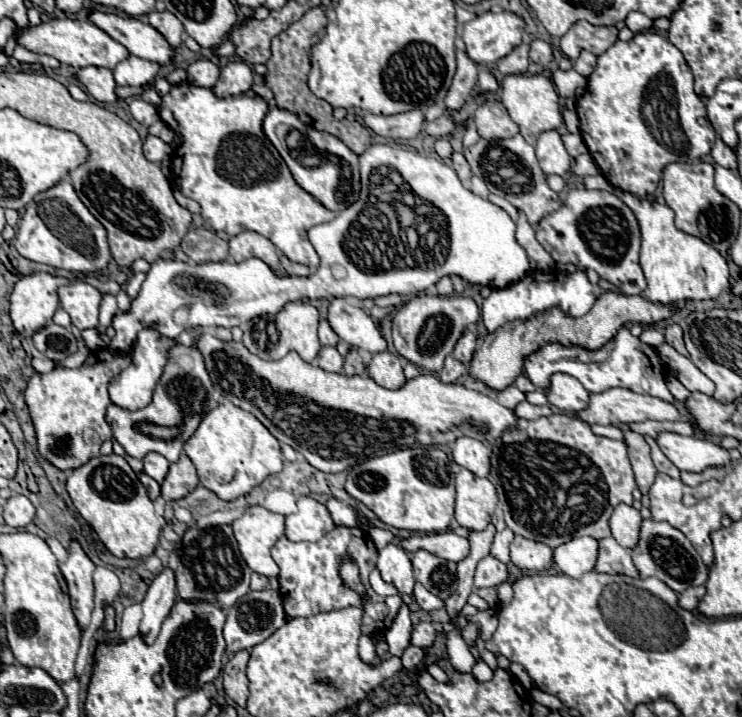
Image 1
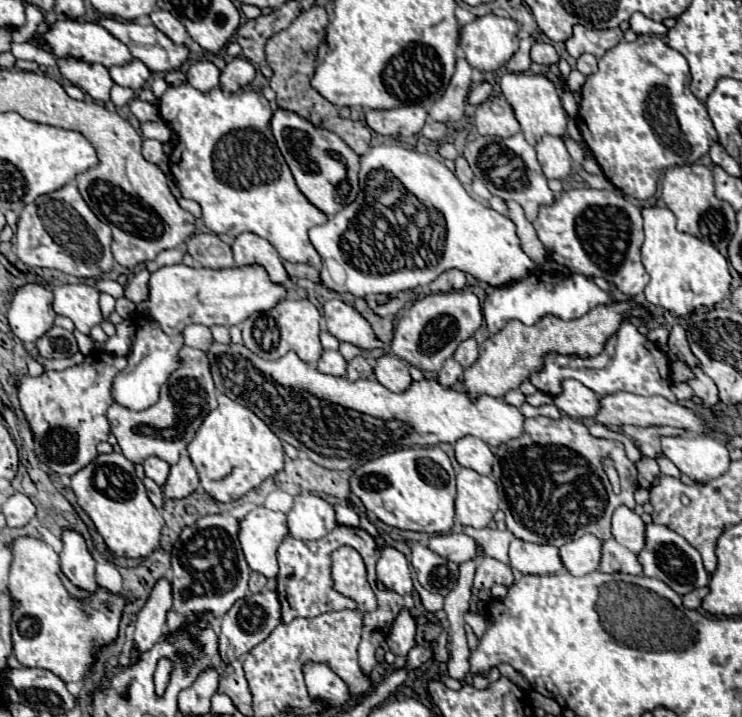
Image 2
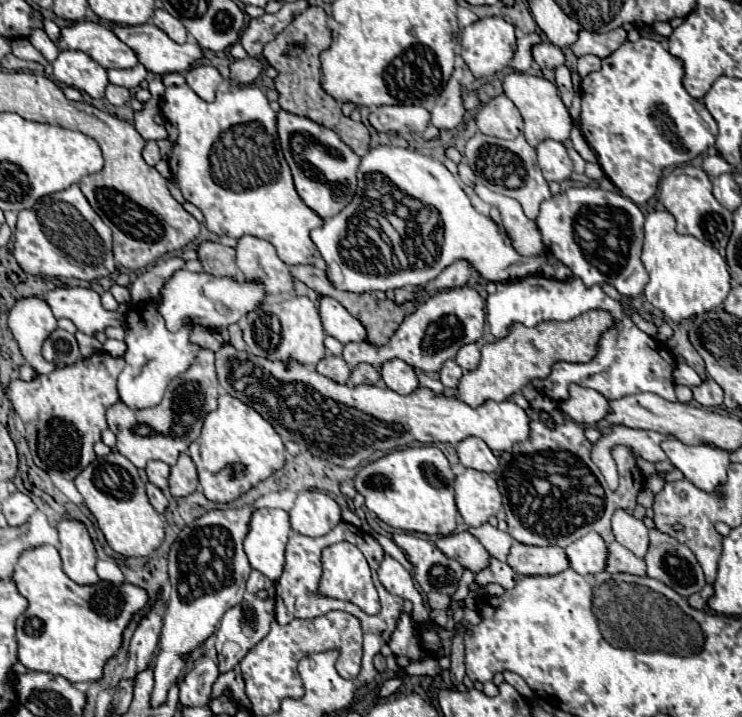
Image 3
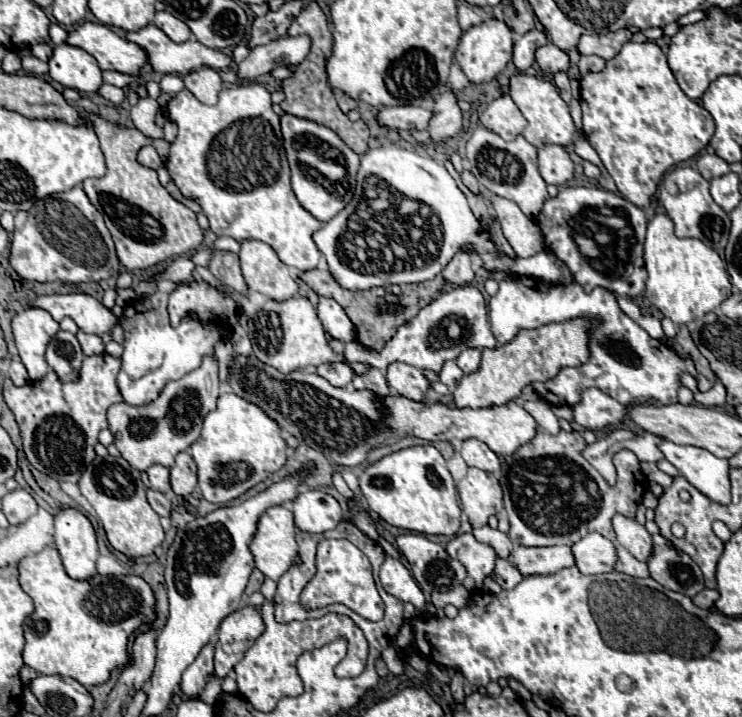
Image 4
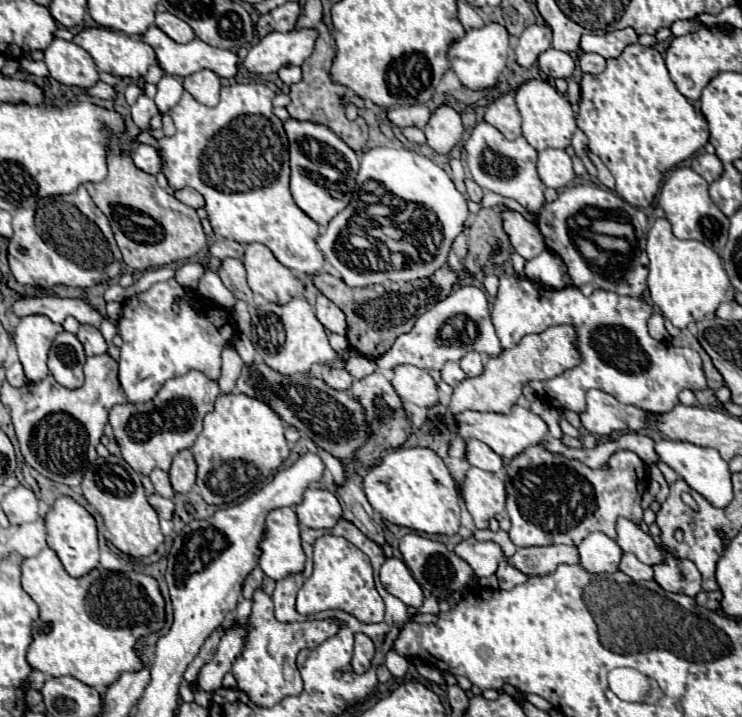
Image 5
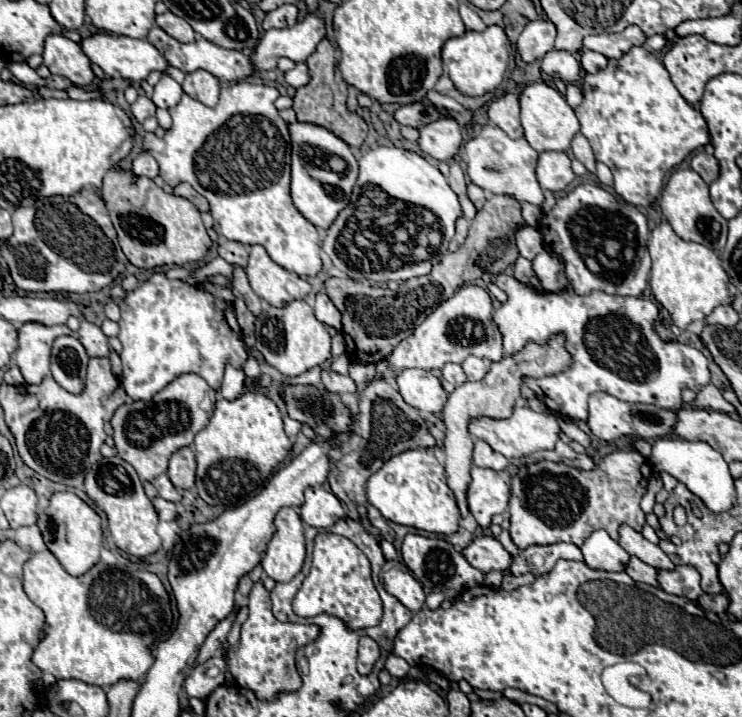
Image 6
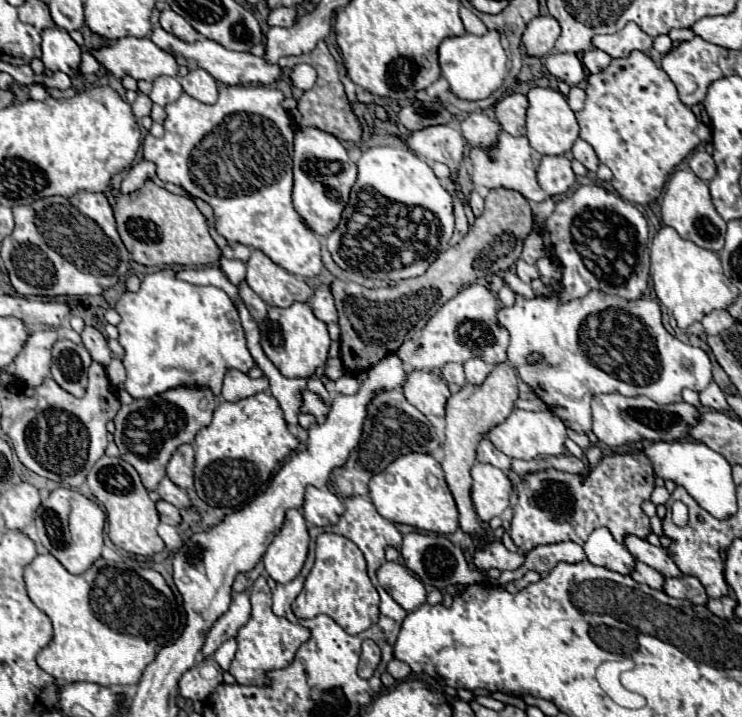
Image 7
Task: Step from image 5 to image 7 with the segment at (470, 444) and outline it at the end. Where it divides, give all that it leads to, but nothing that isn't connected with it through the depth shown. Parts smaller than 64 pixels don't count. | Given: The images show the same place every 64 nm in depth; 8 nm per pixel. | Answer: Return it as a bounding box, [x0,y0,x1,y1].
[476,438,512,472]

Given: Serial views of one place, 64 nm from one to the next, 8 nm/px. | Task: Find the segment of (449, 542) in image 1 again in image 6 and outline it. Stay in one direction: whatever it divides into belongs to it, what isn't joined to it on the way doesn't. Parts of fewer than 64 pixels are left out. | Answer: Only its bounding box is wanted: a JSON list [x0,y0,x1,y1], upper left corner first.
[462,536,512,574]

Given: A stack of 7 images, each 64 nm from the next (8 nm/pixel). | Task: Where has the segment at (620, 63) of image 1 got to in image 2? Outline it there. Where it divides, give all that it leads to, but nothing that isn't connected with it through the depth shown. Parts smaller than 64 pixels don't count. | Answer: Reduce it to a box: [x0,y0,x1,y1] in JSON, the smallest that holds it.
[578,34,718,200]

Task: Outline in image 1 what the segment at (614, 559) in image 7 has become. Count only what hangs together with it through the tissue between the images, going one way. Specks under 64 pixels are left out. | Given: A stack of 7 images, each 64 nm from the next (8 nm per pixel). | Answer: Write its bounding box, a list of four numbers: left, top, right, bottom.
[552,536,598,578]

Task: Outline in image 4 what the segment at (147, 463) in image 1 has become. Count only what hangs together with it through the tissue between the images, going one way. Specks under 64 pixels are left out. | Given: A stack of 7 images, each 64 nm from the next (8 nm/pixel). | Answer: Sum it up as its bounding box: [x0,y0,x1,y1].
[146,464,170,492]

